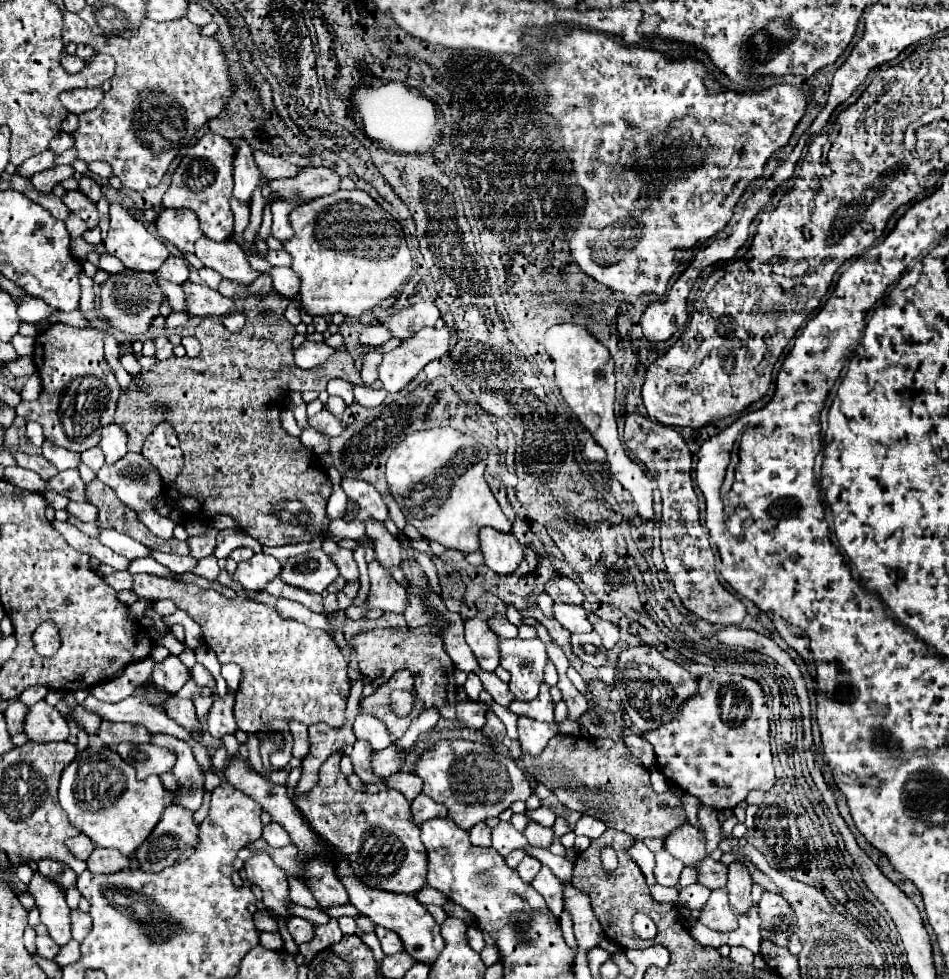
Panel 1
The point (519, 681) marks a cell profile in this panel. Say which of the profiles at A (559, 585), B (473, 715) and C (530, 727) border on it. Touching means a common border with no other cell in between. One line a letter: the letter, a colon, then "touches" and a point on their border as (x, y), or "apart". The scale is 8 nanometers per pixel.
A: apart
B: apart
C: apart

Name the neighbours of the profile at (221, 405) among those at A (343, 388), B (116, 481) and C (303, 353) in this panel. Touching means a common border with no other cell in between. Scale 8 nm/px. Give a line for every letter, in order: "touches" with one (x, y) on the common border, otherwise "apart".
A: touches (333, 379)
B: touches (155, 509)
C: touches (308, 368)

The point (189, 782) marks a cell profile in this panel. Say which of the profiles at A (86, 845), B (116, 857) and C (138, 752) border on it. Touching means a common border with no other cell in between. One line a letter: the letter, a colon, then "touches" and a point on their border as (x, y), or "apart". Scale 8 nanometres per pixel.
A: apart
B: apart
C: touches (169, 750)

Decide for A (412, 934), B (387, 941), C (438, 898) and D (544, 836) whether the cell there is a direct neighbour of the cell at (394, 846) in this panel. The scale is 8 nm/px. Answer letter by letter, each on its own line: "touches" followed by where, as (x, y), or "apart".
A: touches (369, 885)
B: apart
C: touches (419, 889)
D: apart

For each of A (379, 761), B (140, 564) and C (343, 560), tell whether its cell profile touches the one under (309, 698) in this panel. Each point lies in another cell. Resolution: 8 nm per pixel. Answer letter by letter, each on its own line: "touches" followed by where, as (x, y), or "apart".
A: apart
B: touches (149, 573)
C: apart

